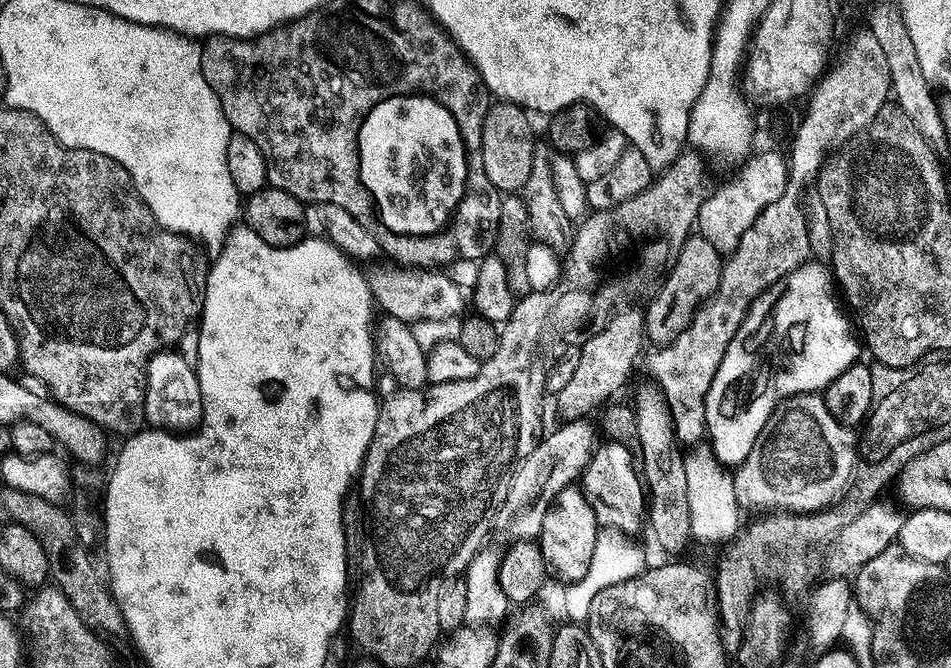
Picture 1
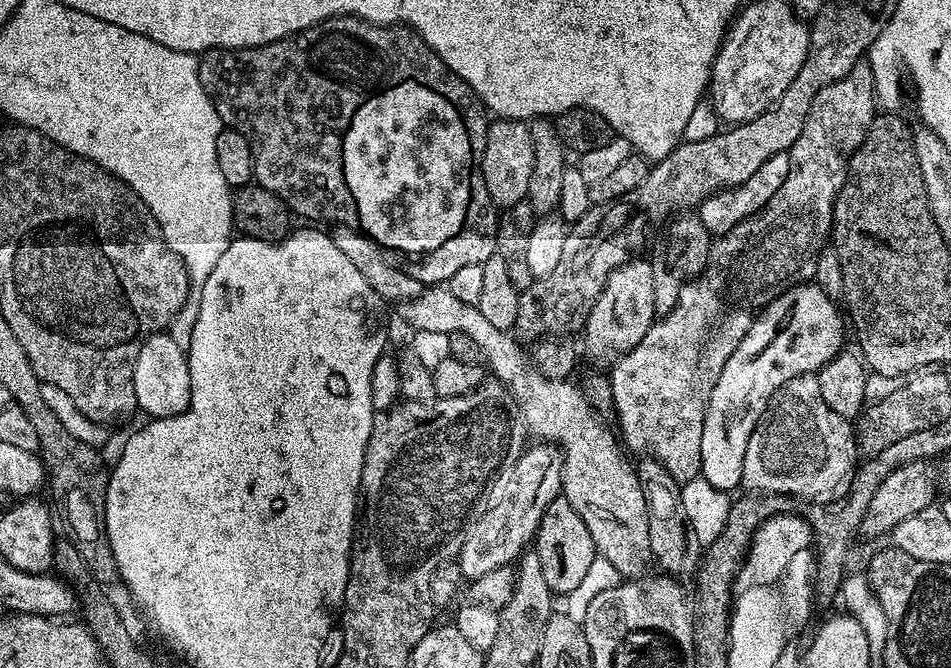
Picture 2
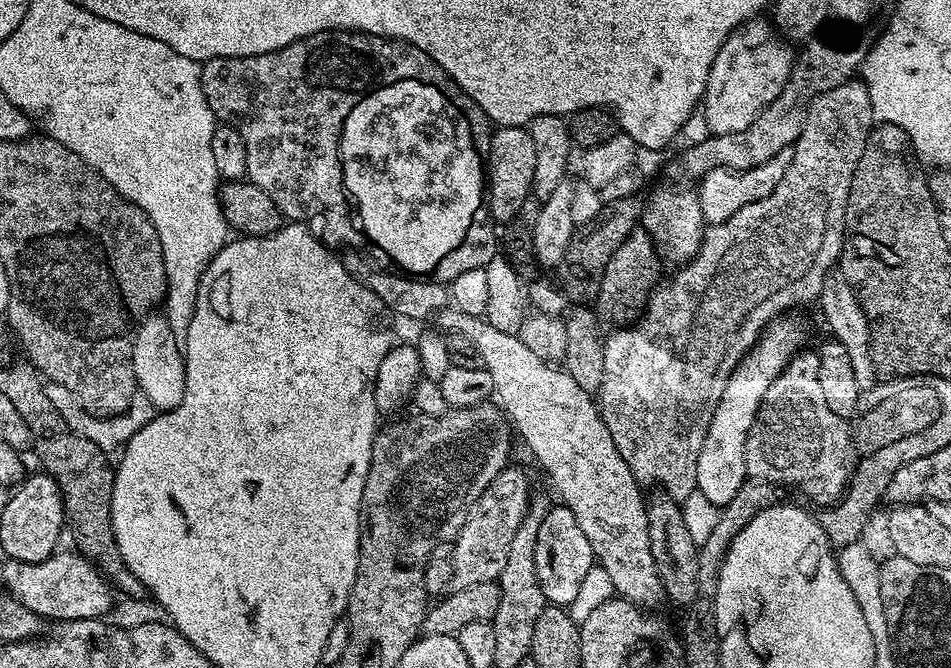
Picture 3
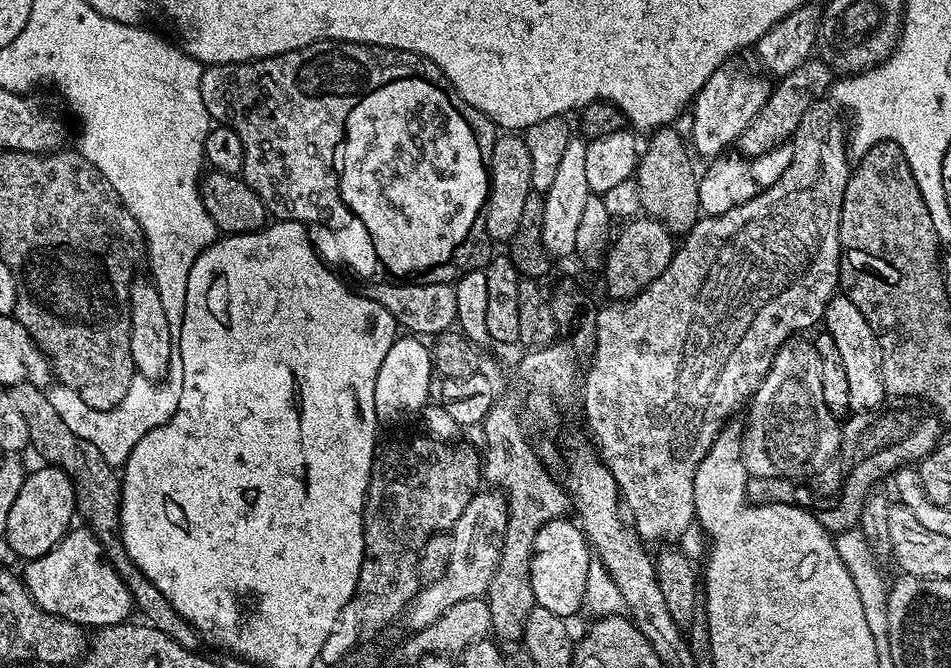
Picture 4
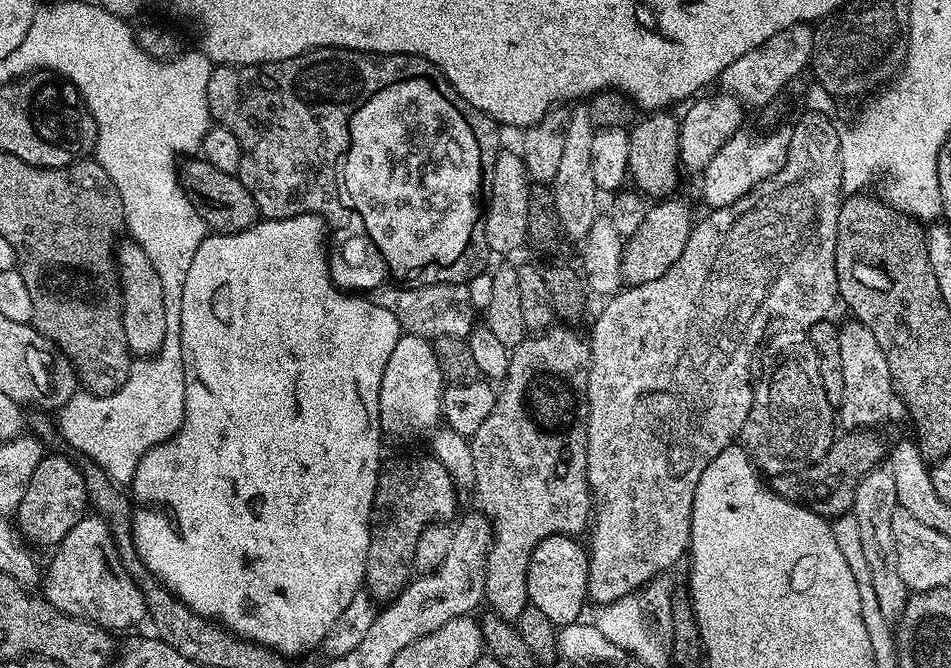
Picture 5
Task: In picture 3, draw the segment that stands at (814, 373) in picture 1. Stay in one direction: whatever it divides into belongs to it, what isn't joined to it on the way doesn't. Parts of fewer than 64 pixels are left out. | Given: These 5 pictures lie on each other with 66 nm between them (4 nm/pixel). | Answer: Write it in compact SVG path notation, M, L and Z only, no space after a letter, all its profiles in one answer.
M792 318L773 320L764 335L756 341L756 345L740 359L740 364L730 374L726 390L722 390L722 398L718 398L716 409L710 418L710 426L702 442L702 454L698 454L696 491L705 495L714 505L728 504L744 484L746 438L758 414L762 398L766 390L770 390L774 378L778 378L778 374L782 374L785 366L801 351L800 343L804 340L804 332L794 321L788 319Z

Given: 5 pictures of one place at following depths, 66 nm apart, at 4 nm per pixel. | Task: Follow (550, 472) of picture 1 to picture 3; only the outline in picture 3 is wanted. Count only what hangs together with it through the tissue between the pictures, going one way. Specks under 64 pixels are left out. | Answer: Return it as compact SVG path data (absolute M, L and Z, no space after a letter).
M515 466L503 468L495 478L490 482L490 486L478 498L478 502L472 506L471 512L468 514L468 521L462 526L462 530L457 532L456 539L451 545L450 559L452 561L452 583L456 588L464 588L468 586L477 586L478 583L490 583L492 581L499 581L502 574L502 566L506 566L506 554L510 554L510 542L514 542L514 534L518 534L518 526L524 520L524 515L528 512L528 505L530 503L530 495L528 496L528 480L519 472Z

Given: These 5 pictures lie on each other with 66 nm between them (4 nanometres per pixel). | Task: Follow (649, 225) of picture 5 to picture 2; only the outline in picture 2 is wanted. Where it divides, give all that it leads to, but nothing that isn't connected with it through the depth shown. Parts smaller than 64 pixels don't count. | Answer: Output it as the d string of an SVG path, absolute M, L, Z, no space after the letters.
M625 259L606 278L606 286L594 302L594 310L590 310L587 322L582 329L584 350L582 352L593 360L593 365L611 366L636 346L650 330L650 326L658 319L658 309L654 298L654 270L651 259Z

